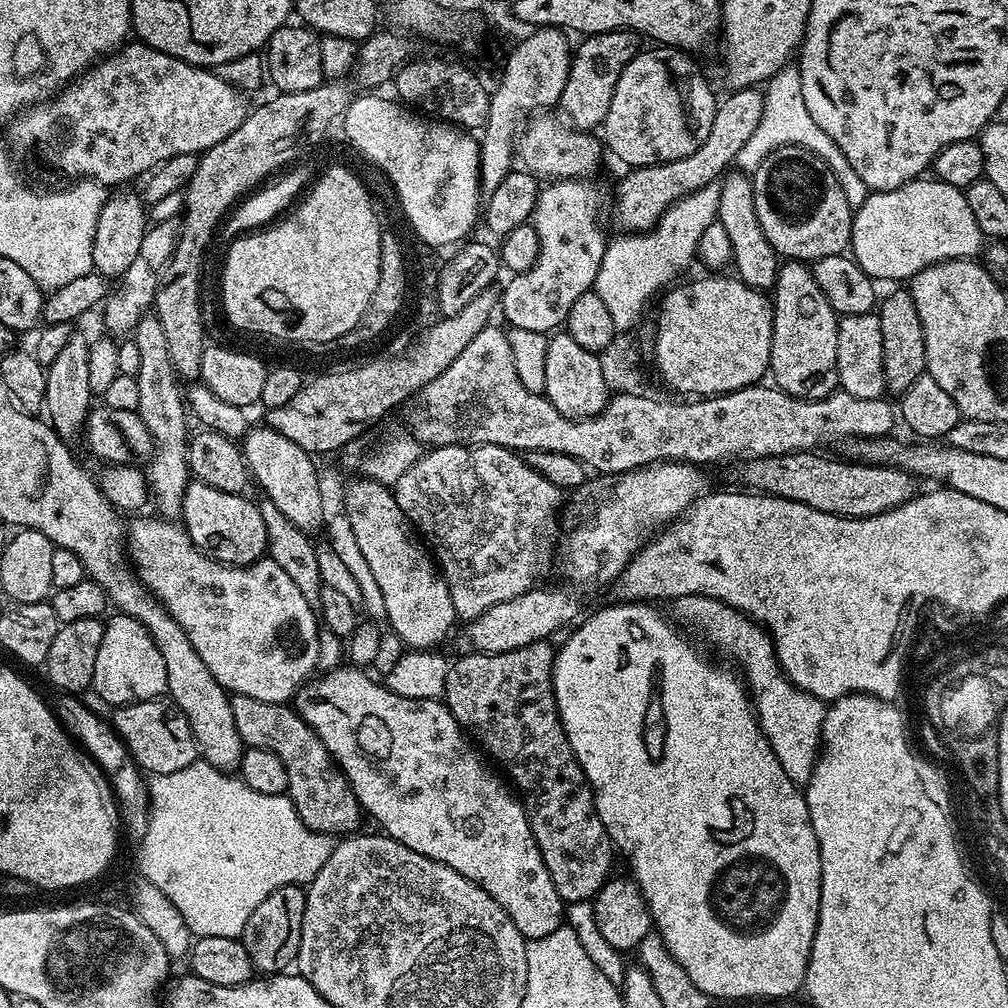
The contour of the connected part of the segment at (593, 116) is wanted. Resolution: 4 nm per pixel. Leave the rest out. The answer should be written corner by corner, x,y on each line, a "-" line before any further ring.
617,30
581,39
581,44
575,45
570,74
566,78
566,90
562,90
558,105
559,111
572,127
596,130
603,125
610,110
610,98
614,98
614,86
625,64
629,64
636,57
638,51
636,40
638,40
637,33

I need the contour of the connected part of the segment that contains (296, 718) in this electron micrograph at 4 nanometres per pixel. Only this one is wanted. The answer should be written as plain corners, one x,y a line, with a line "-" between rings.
233,695
231,697
234,710
234,726
238,726
238,734
242,738
245,748
261,748
271,750
282,758
282,766
286,766
286,778
288,779
287,797
298,810
298,818
306,822
306,826
312,832
324,832
333,838
344,838
355,833
360,824
362,809
350,782
344,777
342,771
336,765
336,759
328,753
322,738
314,734
311,726
296,713
295,707
287,703
271,704
270,702
258,702
258,698
246,698

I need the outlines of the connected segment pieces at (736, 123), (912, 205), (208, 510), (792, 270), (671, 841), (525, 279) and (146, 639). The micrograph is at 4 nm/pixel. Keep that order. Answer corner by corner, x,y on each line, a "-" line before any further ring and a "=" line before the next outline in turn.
753,86
737,88
727,94
729,96
725,100
723,97
722,102
717,103
714,126
710,126
710,134
706,134
702,146
698,146
694,154
649,168
634,168
627,173
629,176
621,178
616,188
616,209
612,212
612,220
620,227
621,233
649,231
671,204
691,192
713,185
736,164
742,146
750,142
750,134
754,134
754,130
758,130
758,122
762,122
764,93
759,87
=
917,178
909,183
903,184
902,187
895,188
892,191
872,192
869,193
866,202
860,208
855,209
852,219
852,242
850,252
853,259
862,266
865,273
874,280
908,280
914,273
921,272
926,266
937,264
938,261
958,260
958,259
973,259
977,257
984,246
984,235
974,219
974,214
970,211
970,206
966,203
966,198
963,191
948,183
942,183
935,178
=
193,479
182,498
182,527
188,536
210,558
223,564
253,564
267,553
266,527
262,522
259,503
247,500
244,494
226,494
214,490
206,482
=
790,260
781,263
776,272
776,287
771,293
772,345
770,346
770,376
775,387
795,400
821,400
837,391
838,326
836,311
826,302
822,286
807,263
=
648,602
612,604
610,608
598,609
588,621
585,619
579,626
573,627
572,637
558,648
556,660
552,663
556,709
570,742
570,750
574,750
596,797
598,818
602,818
602,826
606,826
613,845
619,851
620,848
624,851
632,867
631,879
636,881
646,898
655,931
698,990
716,1000
744,1000
747,996
792,996
804,988
820,913
822,866
818,838
810,822
810,810
804,801
804,792
794,782
790,782
790,778
786,778
782,762
778,762
766,734
762,734
760,723
756,721
756,709
750,693
735,671
732,673
728,668
719,668
704,660
703,654
679,632
681,629
656,609
659,607
=
591,179
558,180
545,183
540,188
536,205
532,211
531,223
538,234
538,258
534,266
525,272
517,272
511,277
512,281
498,296
498,308
509,321
511,327
518,330
534,330
552,334
567,321
570,306
574,306
577,298
582,298
596,283
598,266
602,266
602,254
606,250
608,240
604,236
604,228
600,225
600,207
604,204
604,196
592,185
=
123,614
113,615
113,620
110,619
105,623
104,633
102,634
102,646
98,646
98,658
94,662
94,678
92,679
91,691
97,692
106,703
111,706
119,706
122,704
133,704
136,700
154,700
163,697
168,691
168,683
166,682
166,662
162,662
162,654
158,654
158,646
154,646
154,638
150,638
150,634
142,626
142,622
138,622
134,618

